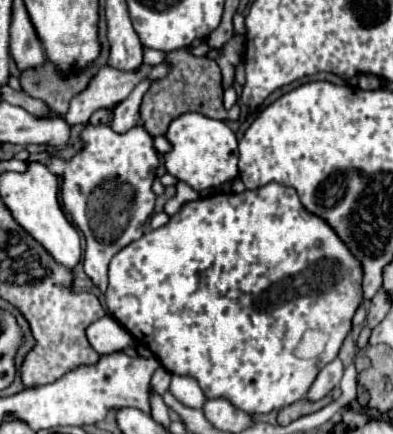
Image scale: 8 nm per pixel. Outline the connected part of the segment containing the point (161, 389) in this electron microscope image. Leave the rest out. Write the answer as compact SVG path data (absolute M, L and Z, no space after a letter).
M164 367L158 368L151 379L151 387L154 392L163 395L169 388L171 382L171 374Z

